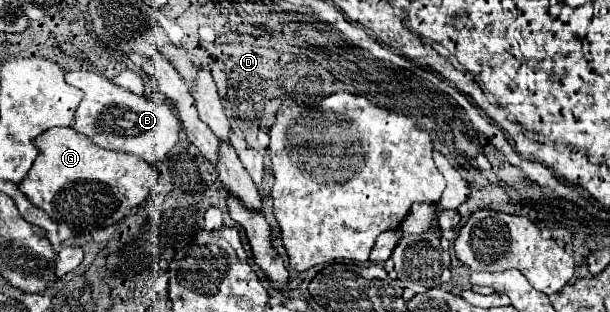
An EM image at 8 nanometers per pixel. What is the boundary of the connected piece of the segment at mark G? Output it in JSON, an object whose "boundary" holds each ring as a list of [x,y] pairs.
{"boundary":[[[51,128],[47,130],[47,134],[41,134],[35,142],[39,146],[39,158],[33,162],[29,174],[19,184],[19,190],[31,200],[31,204],[45,210],[55,222],[67,222],[71,230],[91,234],[93,230],[117,224],[127,210],[139,206],[151,192],[155,192],[157,170],[149,162],[127,152],[105,150],[73,128]]]}

